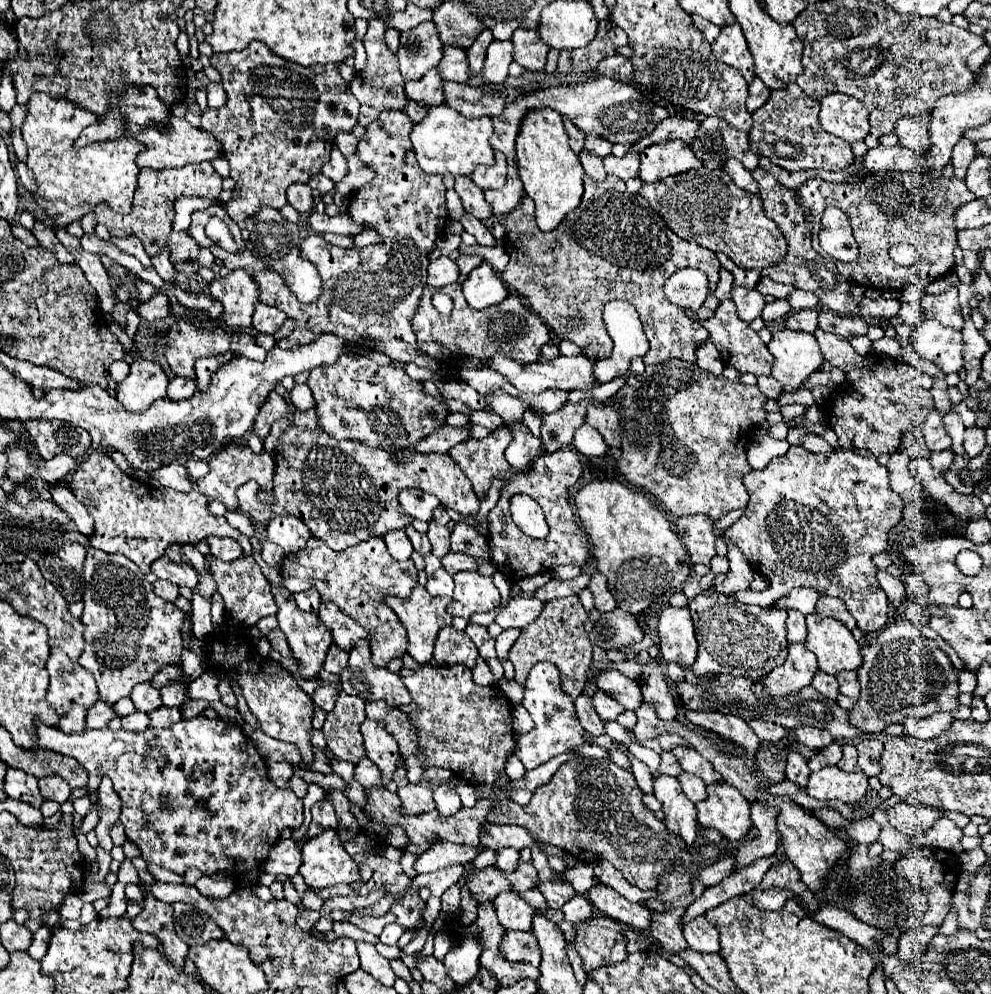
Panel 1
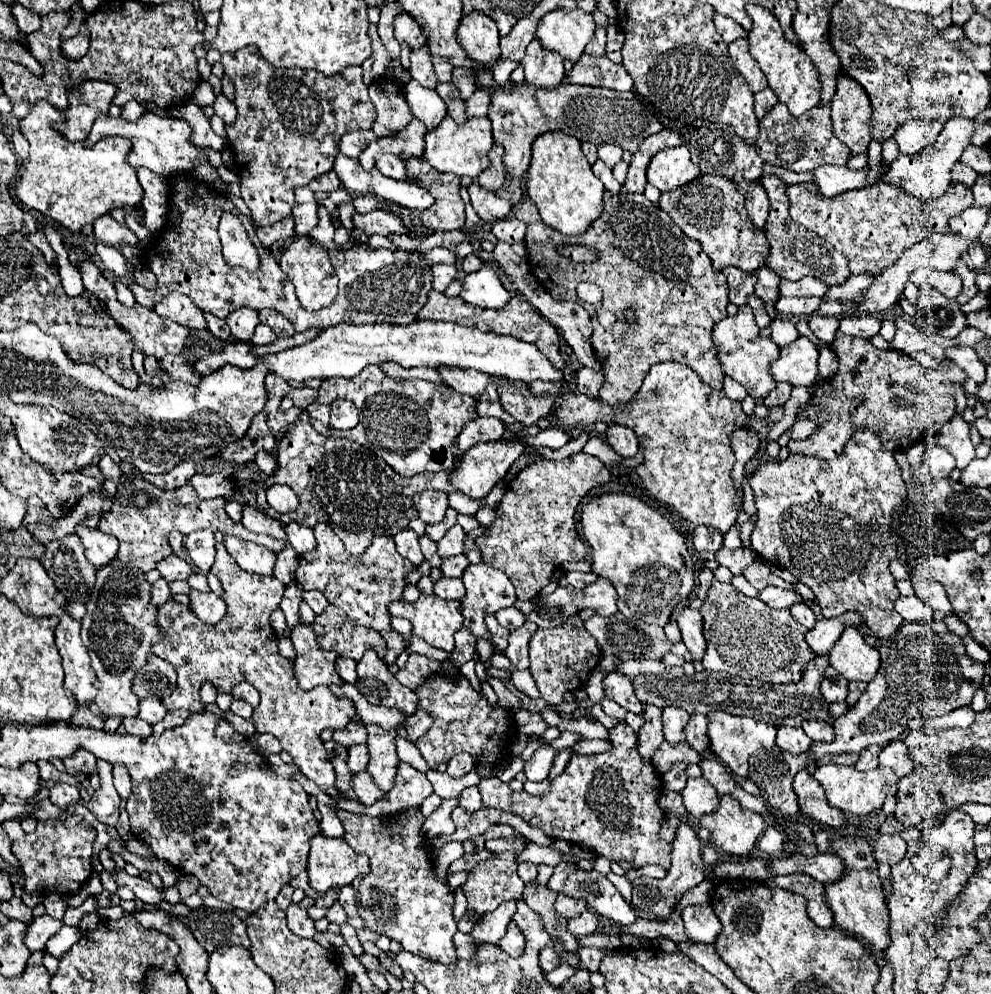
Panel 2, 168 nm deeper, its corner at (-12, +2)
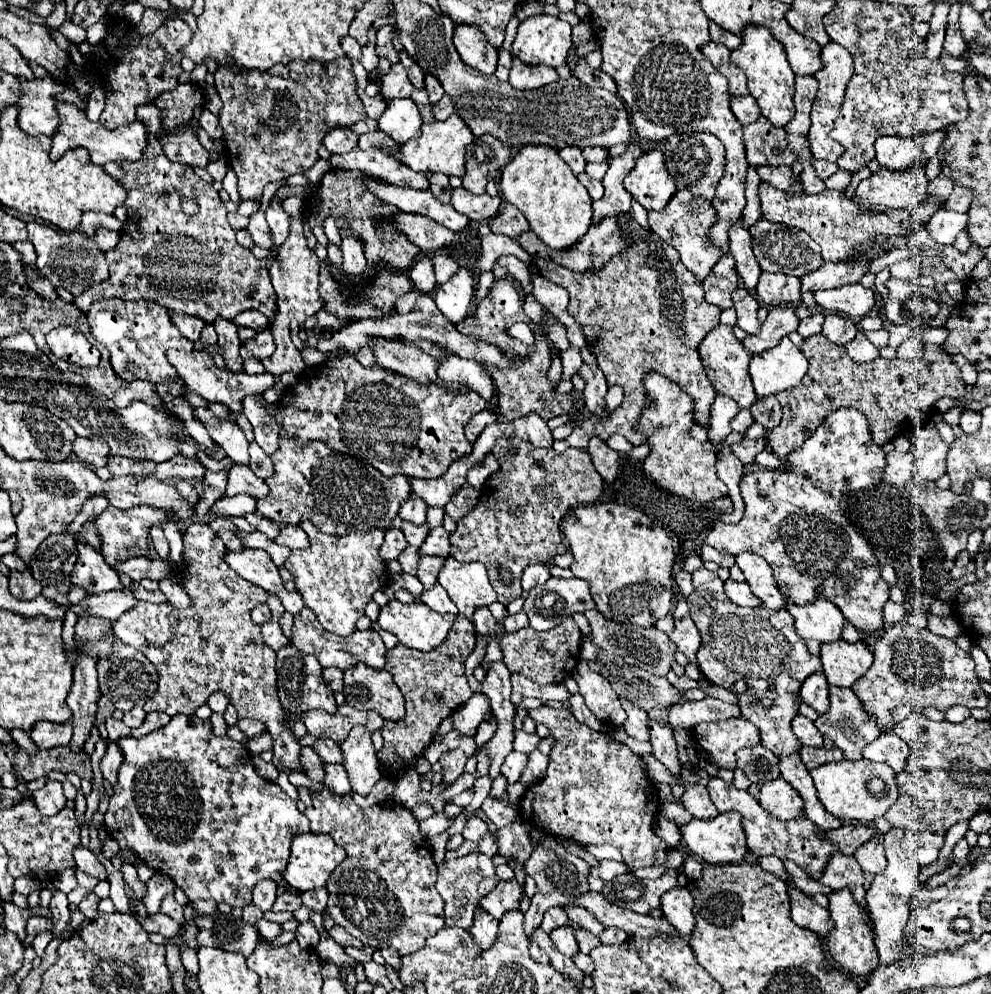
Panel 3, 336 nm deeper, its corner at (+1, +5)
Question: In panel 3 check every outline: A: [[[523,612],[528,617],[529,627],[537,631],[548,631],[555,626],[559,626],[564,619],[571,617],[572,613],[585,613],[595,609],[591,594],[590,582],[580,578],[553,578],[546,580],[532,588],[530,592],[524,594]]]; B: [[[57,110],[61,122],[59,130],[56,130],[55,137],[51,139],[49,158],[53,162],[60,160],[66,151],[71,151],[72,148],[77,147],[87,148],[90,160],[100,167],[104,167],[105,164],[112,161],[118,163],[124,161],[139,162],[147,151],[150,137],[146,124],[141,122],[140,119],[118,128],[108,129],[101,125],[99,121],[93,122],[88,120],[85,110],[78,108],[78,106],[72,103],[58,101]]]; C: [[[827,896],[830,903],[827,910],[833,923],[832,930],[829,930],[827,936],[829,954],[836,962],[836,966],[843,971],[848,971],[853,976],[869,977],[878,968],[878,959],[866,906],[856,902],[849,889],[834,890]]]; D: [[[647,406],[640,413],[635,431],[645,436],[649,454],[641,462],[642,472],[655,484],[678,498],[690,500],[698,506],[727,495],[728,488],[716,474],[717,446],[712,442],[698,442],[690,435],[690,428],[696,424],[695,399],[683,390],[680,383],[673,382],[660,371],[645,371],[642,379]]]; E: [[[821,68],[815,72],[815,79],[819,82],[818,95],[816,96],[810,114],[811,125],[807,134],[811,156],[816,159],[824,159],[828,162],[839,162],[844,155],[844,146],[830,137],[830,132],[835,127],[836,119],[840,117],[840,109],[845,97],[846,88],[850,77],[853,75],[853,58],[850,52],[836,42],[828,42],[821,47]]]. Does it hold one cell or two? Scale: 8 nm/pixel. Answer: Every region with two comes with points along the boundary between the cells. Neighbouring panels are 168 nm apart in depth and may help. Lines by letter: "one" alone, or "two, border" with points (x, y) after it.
A: one
B: one
C: one
D: one
E: one

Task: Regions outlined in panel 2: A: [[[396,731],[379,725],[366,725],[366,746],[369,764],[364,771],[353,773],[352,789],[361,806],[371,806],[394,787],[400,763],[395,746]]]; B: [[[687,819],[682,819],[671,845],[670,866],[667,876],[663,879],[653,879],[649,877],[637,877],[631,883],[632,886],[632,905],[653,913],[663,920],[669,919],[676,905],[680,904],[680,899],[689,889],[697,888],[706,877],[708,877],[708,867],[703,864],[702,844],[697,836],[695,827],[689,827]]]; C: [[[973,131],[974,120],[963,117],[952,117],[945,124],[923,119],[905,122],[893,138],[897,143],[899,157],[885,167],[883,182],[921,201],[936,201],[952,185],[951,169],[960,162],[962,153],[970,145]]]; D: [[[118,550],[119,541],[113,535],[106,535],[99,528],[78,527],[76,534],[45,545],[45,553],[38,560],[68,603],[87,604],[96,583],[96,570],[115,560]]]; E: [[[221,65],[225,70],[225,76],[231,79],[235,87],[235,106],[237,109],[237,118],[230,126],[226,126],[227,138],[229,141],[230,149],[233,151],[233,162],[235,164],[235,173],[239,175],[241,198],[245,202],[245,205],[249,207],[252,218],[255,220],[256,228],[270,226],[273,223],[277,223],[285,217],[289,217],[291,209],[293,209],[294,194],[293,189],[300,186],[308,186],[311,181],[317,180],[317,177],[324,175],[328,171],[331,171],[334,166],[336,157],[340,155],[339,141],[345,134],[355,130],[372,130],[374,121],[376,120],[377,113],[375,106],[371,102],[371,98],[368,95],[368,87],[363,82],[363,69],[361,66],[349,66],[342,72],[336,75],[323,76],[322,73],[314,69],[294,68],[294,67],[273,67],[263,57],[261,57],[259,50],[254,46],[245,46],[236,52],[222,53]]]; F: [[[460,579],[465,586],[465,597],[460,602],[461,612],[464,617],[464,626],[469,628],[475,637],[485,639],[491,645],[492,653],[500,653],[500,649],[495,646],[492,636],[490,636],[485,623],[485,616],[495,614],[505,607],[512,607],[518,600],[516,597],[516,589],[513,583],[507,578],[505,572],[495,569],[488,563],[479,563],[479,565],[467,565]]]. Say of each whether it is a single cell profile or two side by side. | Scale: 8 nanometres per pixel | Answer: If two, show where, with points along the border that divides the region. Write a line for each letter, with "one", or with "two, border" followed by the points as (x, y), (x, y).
A: two, border (366, 770), (376, 785), (385, 792)
B: one
C: two, border (944, 124), (933, 144), (923, 148), (916, 154), (899, 154)
D: two, border (76, 533), (84, 546), (86, 558), (96, 569)
E: one
F: one

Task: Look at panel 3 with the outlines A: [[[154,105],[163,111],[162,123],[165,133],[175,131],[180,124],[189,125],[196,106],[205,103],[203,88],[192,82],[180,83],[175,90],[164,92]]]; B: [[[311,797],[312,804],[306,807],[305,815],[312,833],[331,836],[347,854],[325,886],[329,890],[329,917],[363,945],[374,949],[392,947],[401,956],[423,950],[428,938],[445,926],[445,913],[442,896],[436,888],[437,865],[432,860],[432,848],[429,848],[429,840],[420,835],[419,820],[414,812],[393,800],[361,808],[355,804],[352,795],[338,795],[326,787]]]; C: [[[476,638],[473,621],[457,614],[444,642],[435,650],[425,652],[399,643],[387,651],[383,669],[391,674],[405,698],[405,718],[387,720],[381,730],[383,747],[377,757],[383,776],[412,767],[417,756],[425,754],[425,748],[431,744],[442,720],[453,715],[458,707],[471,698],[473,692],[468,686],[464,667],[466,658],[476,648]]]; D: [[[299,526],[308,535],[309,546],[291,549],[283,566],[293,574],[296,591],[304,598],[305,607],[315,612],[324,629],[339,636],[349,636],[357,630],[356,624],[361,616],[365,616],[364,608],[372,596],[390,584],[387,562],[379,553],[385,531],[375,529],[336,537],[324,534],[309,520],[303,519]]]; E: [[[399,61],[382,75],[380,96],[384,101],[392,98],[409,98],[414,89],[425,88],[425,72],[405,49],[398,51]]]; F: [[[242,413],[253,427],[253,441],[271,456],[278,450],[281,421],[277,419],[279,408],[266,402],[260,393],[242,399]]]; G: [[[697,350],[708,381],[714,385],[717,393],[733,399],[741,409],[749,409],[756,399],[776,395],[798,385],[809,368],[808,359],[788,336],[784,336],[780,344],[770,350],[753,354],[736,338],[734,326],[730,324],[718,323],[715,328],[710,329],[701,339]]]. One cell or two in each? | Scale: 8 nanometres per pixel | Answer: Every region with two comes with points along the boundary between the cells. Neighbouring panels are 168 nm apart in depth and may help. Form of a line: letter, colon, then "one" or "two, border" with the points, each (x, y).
A: one
B: one
C: one
D: one
E: two, border (399, 60), (407, 74), (415, 88)
F: one
G: two, border (753, 354), (748, 364), (748, 373), (757, 398)

